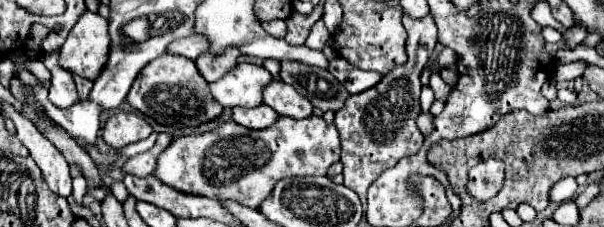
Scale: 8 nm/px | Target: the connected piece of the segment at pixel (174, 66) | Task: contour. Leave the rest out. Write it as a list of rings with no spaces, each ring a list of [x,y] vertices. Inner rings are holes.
[[[162,54],[142,68],[126,100],[134,110],[154,118],[158,124],[174,128],[196,128],[204,122],[216,120],[224,112],[224,108],[212,98],[208,82],[200,76],[196,64],[182,56],[170,54]]]

